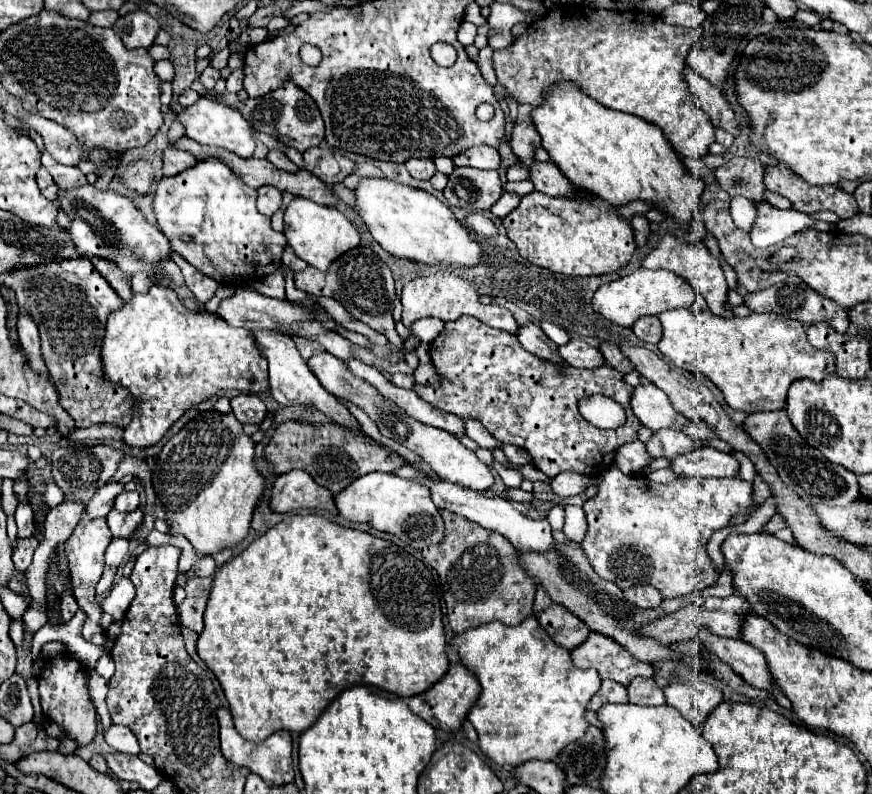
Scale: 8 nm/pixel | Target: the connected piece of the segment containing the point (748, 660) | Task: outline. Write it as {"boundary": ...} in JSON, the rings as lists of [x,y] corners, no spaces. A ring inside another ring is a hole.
{"boundary":[[[700,630],[698,638],[738,676],[742,676],[744,682],[772,694],[772,674],[760,650],[738,638],[716,638],[708,630]]]}

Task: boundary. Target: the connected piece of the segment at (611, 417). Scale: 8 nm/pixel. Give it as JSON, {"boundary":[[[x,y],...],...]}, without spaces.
{"boundary":[[[588,396],[578,402],[580,414],[598,428],[618,428],[624,424],[624,410],[606,396]]]}

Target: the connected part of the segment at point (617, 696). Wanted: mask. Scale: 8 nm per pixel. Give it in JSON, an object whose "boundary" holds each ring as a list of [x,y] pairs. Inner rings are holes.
{"boundary":[[[604,680],[600,690],[594,694],[594,698],[590,700],[588,704],[588,710],[596,712],[602,704],[608,704],[608,702],[628,702],[628,692],[626,688],[622,688],[620,684],[612,682],[612,680]]]}

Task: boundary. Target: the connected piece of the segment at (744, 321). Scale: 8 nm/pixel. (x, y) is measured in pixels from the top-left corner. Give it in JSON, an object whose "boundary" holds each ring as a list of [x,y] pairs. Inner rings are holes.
{"boundary":[[[690,308],[668,310],[658,314],[664,336],[658,342],[658,350],[670,358],[676,368],[690,370],[694,374],[704,374],[712,384],[724,394],[724,400],[730,408],[742,412],[766,412],[782,410],[786,406],[786,392],[794,380],[814,380],[822,382],[826,376],[834,374],[836,358],[828,350],[816,350],[806,340],[806,330],[798,320],[782,318],[778,314],[750,314],[746,318],[720,318],[712,312],[696,314]]]}

